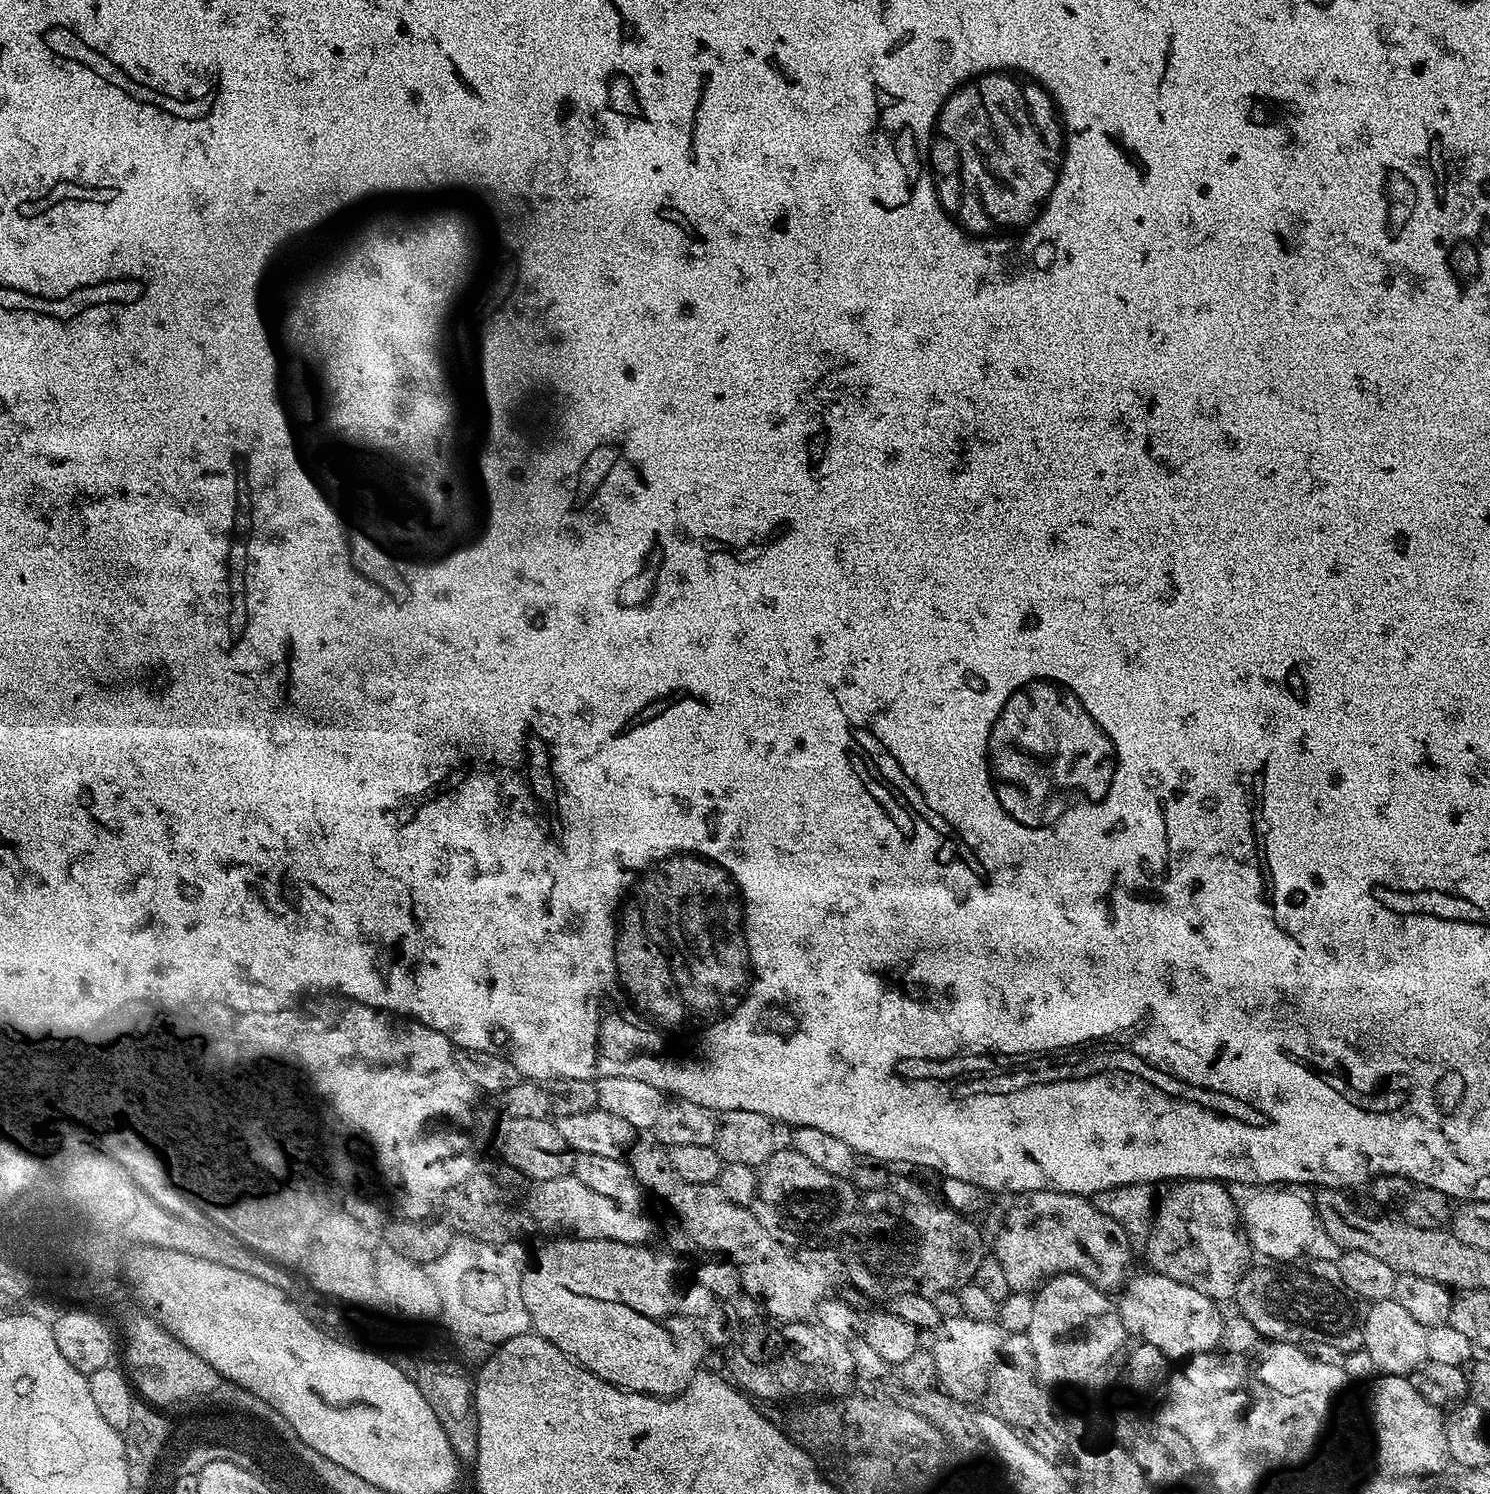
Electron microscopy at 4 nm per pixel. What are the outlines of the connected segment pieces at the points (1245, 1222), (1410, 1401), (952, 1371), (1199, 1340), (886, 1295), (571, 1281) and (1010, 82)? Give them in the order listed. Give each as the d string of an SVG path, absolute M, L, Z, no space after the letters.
M1247 1185L1247 1192L1236 1200L1240 1222L1252 1251L1257 1257L1265 1256L1268 1262L1307 1262L1310 1260L1339 1261L1342 1250L1322 1230L1318 1222L1315 1203L1303 1196L1303 1191L1288 1186Z
M1384 1376L1381 1381L1381 1384L1376 1388L1376 1393L1372 1396L1373 1417L1371 1416L1374 1421L1374 1448L1378 1453L1379 1463L1381 1465L1384 1463L1390 1471L1396 1472L1392 1474L1400 1478L1410 1476L1421 1478L1439 1477L1439 1472L1446 1471L1448 1464L1453 1463L1450 1454L1450 1442L1446 1442L1445 1413L1437 1405L1431 1404L1426 1398L1422 1398L1422 1394L1409 1377Z
M961 1314L958 1318L941 1320L936 1332L932 1353L939 1383L947 1391L965 1398L977 1398L976 1396L982 1395L987 1388L989 1391L1002 1363L1002 1349L1006 1339L999 1323L975 1320Z
M1145 1271L1145 1276L1133 1275L1124 1285L1118 1296L1120 1317L1124 1323L1125 1333L1137 1341L1154 1346L1162 1350L1173 1362L1188 1360L1191 1356L1200 1356L1214 1346L1219 1345L1220 1335L1216 1333L1216 1323L1212 1321L1214 1315L1214 1301L1209 1296L1198 1296L1190 1286L1182 1286L1182 1282L1174 1282L1174 1278L1160 1276L1156 1272Z
M888 1188L877 1192L866 1192L858 1200L858 1223L854 1228L856 1253L846 1264L846 1276L864 1296L872 1300L891 1301L906 1294L922 1294L934 1297L940 1292L959 1290L975 1281L978 1262L986 1254L984 1240L973 1221L961 1212L955 1212L943 1202L909 1202L898 1198Z
M560 1238L564 1240L552 1240L540 1253L531 1257L530 1263L522 1274L522 1306L528 1315L528 1323L535 1335L541 1336L546 1342L553 1344L562 1354L581 1364L586 1370L590 1370L598 1378L602 1378L607 1384L613 1384L615 1388L625 1388L628 1392L645 1392L647 1396L678 1396L685 1384L697 1375L700 1364L700 1344L702 1345L702 1325L704 1316L708 1313L710 1300L705 1295L706 1289L703 1283L696 1282L692 1293L687 1296L684 1293L684 1272L680 1264L668 1252L659 1252L656 1246L647 1244L623 1244L613 1240L577 1240L575 1238Z
M986 72L956 89L940 110L930 145L930 171L945 212L969 234L1027 229L1040 215L1064 163L1064 125L1045 88L1016 74Z

